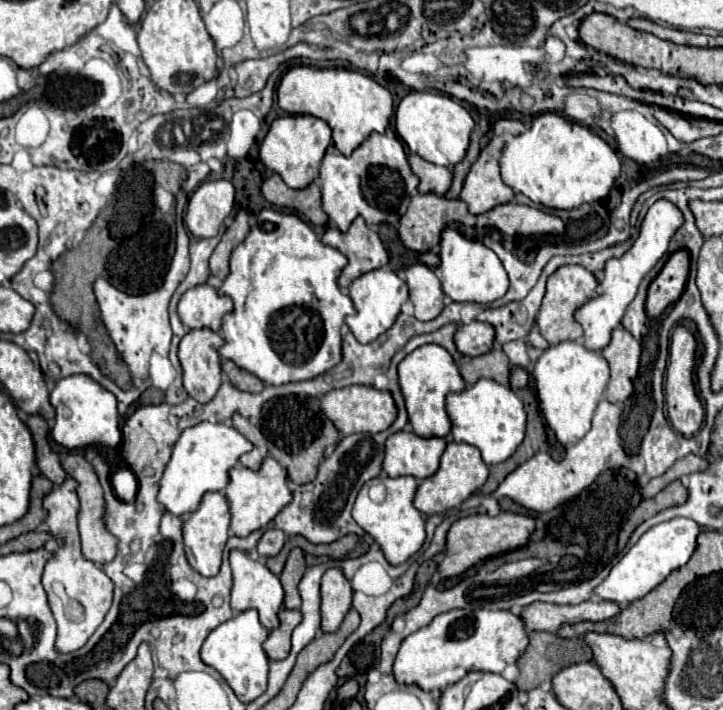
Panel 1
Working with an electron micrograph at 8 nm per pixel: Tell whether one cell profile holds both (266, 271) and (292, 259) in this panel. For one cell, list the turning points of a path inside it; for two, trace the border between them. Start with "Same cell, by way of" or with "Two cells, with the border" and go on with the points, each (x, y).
Same cell, by way of (279, 269)

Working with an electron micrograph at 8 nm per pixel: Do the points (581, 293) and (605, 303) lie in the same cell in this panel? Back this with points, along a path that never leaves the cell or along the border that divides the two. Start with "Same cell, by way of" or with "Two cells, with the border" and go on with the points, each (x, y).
Two cells, with the border (582, 340), (583, 328), (575, 319), (575, 313), (581, 305), (600, 295), (598, 290), (599, 277)

